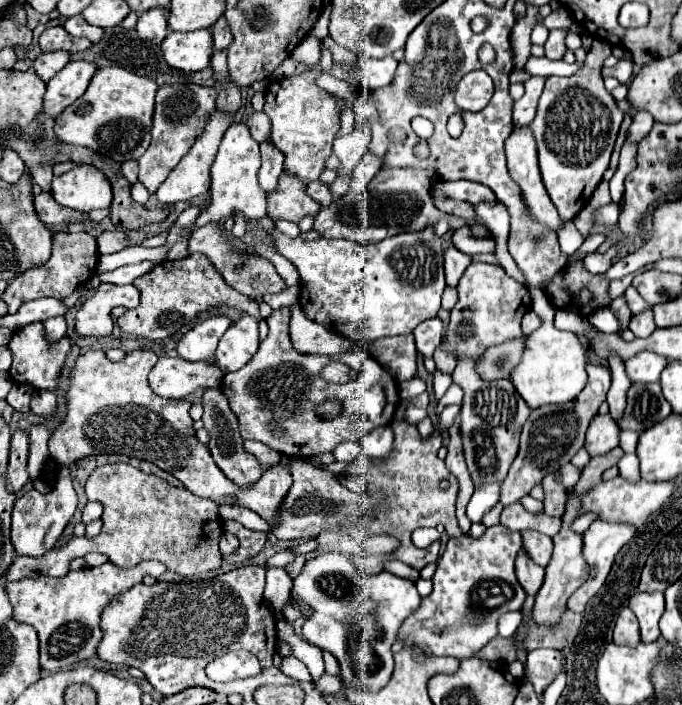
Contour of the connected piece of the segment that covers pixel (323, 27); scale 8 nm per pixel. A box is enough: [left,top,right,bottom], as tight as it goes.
[310,5,330,39]

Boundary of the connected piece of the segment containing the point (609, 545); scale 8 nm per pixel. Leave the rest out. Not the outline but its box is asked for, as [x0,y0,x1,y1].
[568,521,636,613]

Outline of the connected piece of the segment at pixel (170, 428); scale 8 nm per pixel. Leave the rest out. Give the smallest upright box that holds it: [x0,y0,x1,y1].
[50,351,292,525]

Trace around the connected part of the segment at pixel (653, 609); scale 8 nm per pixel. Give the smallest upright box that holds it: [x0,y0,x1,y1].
[628,593,664,643]

